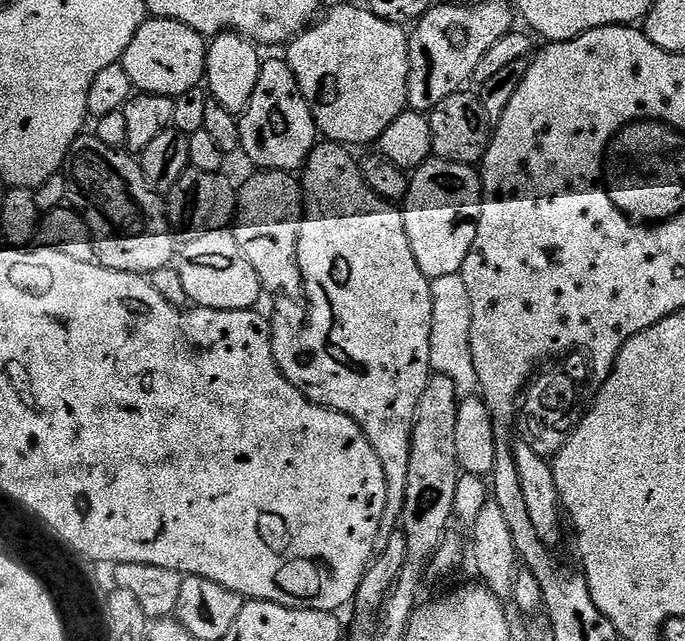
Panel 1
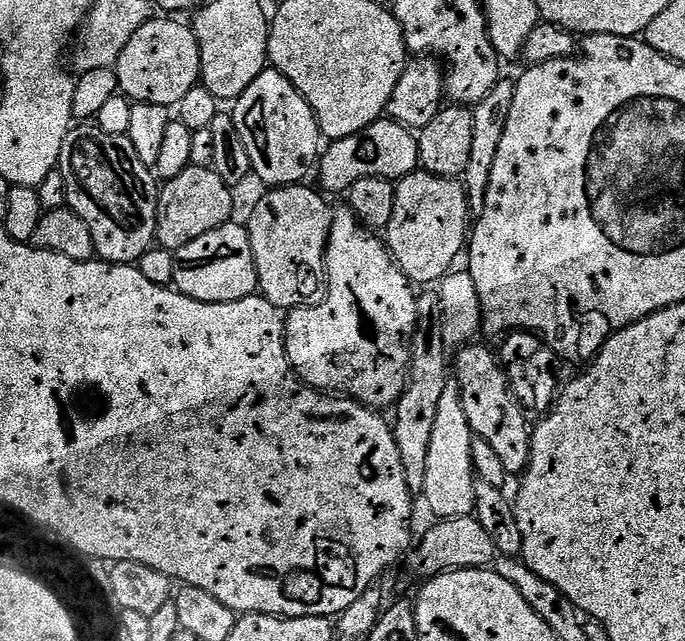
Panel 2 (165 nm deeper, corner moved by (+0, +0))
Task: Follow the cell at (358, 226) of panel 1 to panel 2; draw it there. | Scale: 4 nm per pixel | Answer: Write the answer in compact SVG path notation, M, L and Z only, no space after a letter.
M347 210L337 211L332 217L332 229L328 235L328 253L324 255L324 265L328 271L328 293L326 298L318 306L313 308L293 308L287 313L284 321L284 337L286 338L286 352L292 363L292 368L297 376L308 385L315 388L317 392L327 392L329 394L339 394L344 398L351 398L368 405L369 408L377 410L391 409L403 395L408 385L409 372L411 370L411 350L412 339L416 330L416 300L418 297L417 289L414 287L408 275L397 266L396 259L388 251L387 243L380 240L375 231L365 228L351 212Z

